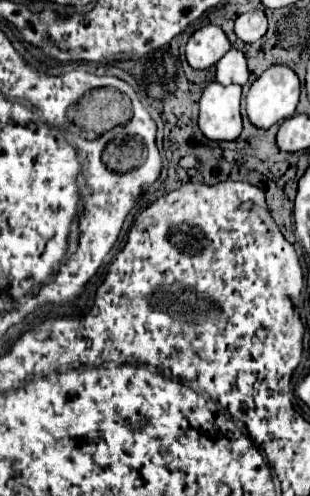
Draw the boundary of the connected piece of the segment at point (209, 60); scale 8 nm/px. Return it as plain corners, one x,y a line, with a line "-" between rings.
216,25
200,27
186,43
186,61
192,69
208,69
216,65
226,51
230,49
230,41
224,31

